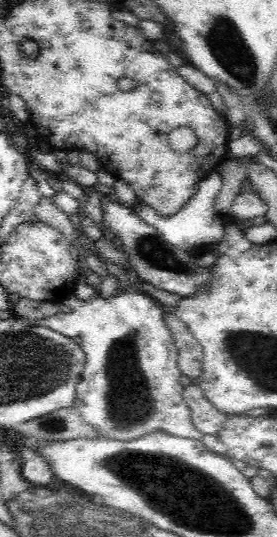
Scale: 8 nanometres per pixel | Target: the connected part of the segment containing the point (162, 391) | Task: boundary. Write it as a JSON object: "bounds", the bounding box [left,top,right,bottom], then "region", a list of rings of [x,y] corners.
{"bounds":[29,290,202,440],"region":[[[119,290],[108,299],[98,294],[96,298],[87,301],[72,294],[63,303],[72,308],[72,311],[57,311],[29,323],[61,333],[73,339],[83,349],[85,366],[75,387],[74,406],[86,423],[98,429],[98,437],[131,440],[149,433],[164,432],[176,437],[200,440],[202,432],[193,424],[190,408],[183,398],[183,386],[180,384],[182,373],[177,362],[178,350],[174,345],[172,332],[166,327],[164,308],[158,301],[140,292]]]}

